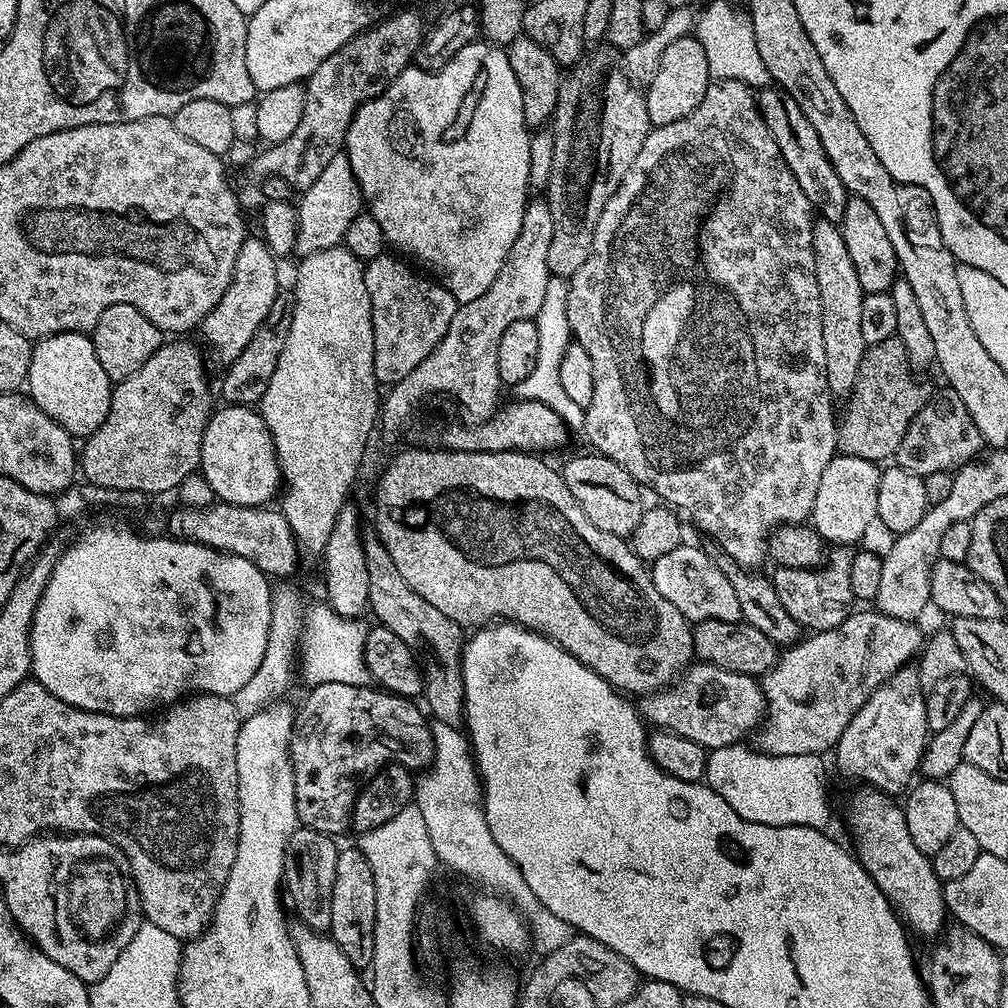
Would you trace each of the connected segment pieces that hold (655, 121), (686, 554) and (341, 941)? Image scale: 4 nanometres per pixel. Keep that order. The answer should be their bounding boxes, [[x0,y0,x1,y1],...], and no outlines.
[[644,34,711,128],[650,546,741,622],[330,847,374,970]]

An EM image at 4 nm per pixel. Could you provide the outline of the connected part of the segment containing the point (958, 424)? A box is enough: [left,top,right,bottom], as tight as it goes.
[894,387,982,477]

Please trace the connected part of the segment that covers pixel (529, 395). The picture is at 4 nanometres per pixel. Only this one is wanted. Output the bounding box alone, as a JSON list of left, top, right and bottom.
[514,275,584,430]

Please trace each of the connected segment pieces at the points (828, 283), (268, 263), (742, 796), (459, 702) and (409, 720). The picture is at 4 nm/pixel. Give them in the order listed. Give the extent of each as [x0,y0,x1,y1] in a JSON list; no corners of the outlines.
[[812,218,865,398],[198,235,282,366],[704,743,832,829],[362,535,466,728],[288,682,432,838]]

